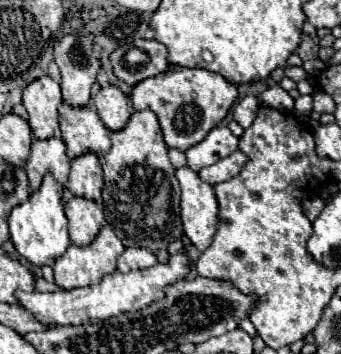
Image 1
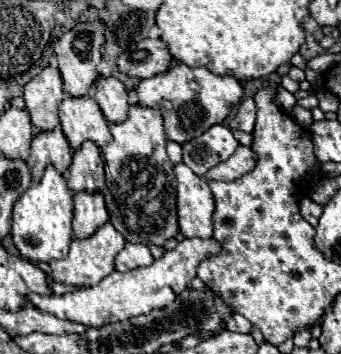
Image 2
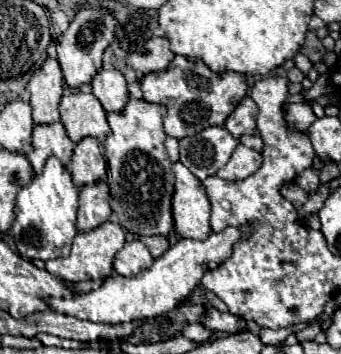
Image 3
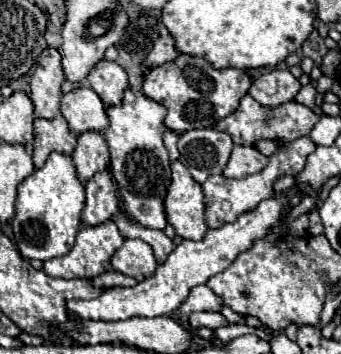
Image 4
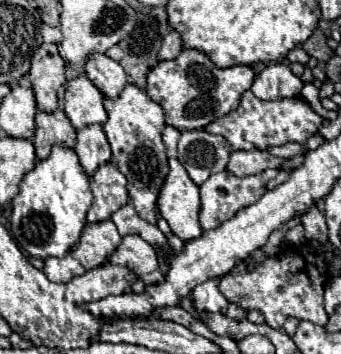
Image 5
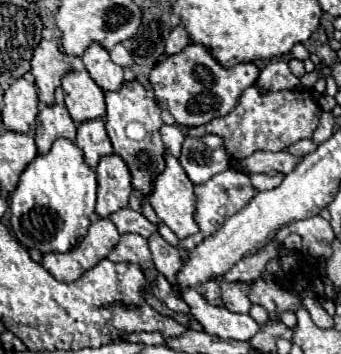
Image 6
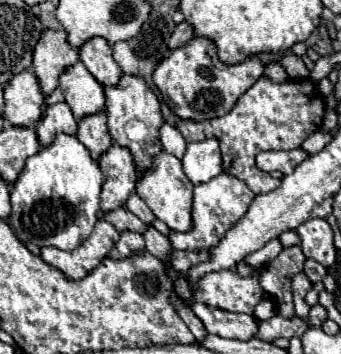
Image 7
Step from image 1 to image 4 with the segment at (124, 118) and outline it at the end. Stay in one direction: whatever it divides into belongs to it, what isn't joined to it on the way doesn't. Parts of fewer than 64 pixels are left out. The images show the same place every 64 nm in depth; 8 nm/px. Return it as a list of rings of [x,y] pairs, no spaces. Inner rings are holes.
[[[100,60],[88,74],[88,84],[102,98],[106,106],[120,104],[124,90],[128,88],[128,76],[124,68],[116,62]]]

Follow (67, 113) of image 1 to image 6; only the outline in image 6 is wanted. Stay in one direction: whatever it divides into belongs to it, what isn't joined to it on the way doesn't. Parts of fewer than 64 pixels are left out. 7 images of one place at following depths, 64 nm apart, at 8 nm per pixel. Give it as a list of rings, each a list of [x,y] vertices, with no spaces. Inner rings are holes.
[[[70,70],[62,78],[64,102],[76,124],[84,120],[104,118],[106,102],[102,88],[90,78],[86,70]]]

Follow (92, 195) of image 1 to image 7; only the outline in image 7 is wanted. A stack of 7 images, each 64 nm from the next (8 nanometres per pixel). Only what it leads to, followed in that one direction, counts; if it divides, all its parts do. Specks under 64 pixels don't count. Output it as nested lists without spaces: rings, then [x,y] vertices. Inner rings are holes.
[[[96,112],[96,114],[84,116],[78,124],[76,138],[90,150],[92,158],[98,160],[112,144],[112,136],[108,132],[106,112]]]

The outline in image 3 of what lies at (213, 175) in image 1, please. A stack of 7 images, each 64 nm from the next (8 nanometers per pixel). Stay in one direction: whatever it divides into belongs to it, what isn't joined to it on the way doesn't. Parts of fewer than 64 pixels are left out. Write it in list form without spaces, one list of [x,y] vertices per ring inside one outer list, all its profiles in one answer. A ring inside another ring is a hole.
[[[238,144],[234,154],[230,156],[228,164],[216,172],[224,180],[242,180],[254,174],[262,166],[262,154],[258,154],[252,148],[246,148],[244,144]]]

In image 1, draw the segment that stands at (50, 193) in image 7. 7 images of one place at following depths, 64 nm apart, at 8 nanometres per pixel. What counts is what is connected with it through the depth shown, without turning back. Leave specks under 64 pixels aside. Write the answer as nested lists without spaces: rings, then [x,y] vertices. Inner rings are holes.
[[[48,172],[42,180],[42,186],[34,190],[26,202],[18,204],[10,214],[10,240],[14,242],[20,256],[24,256],[34,266],[52,266],[58,256],[62,256],[70,242],[68,236],[68,218],[66,218],[66,200],[60,192],[60,184]]]

